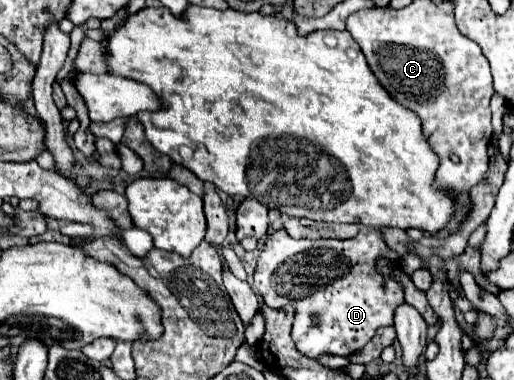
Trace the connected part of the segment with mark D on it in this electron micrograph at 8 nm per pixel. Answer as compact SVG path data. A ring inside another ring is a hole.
M360 227L358 235L346 241L294 239L278 229L262 245L252 285L268 307L296 307L292 341L304 357L318 359L324 353L350 357L374 337L378 327L392 325L396 307L404 303L404 287L376 269L382 253L388 253L392 269L400 267L402 257L386 245L382 231L374 227ZM310 315L318 315L320 323L310 323Z

